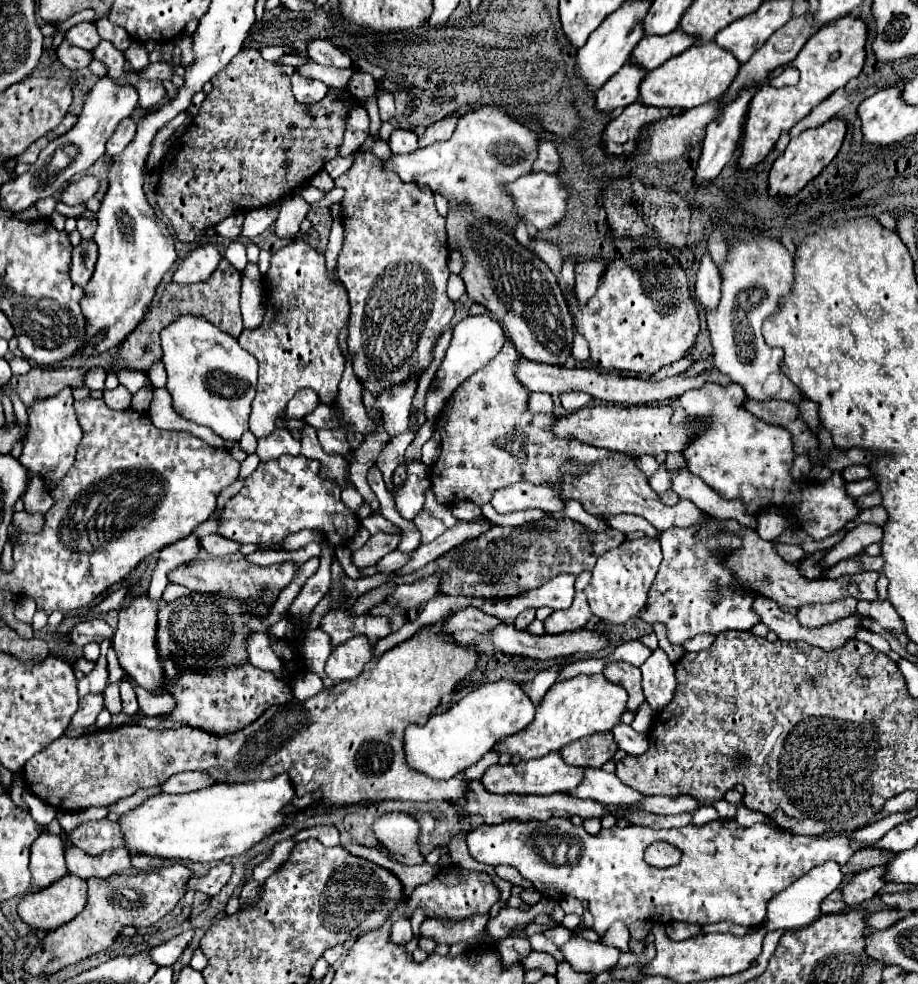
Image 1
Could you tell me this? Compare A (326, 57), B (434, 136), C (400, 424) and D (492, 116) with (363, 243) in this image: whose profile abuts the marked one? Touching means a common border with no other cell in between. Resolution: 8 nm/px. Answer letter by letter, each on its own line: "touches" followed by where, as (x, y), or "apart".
A: apart
B: apart
C: touches (386, 389)
D: touches (403, 180)

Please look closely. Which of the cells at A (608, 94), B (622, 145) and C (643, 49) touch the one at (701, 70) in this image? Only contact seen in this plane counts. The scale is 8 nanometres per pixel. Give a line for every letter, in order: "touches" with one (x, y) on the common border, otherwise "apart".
A: touches (640, 83)
B: touches (656, 107)
C: touches (671, 57)

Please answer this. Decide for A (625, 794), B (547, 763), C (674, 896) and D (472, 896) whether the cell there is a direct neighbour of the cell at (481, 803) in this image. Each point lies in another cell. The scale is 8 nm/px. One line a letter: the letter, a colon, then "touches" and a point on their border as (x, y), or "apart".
A: touches (588, 798)
B: touches (520, 794)
C: touches (518, 820)
D: apart

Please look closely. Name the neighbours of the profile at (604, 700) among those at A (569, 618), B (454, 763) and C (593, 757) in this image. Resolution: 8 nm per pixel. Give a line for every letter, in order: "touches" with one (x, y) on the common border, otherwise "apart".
A: apart
B: touches (516, 731)
C: touches (584, 736)

